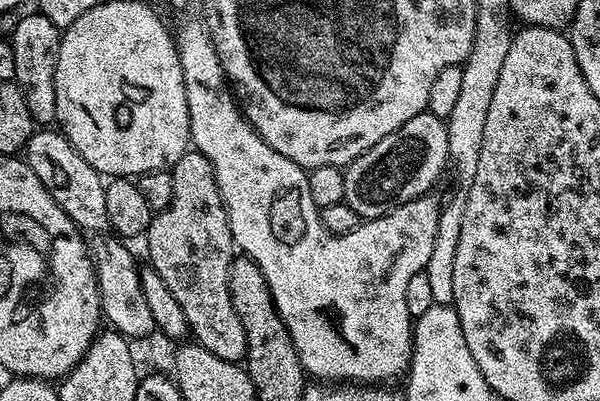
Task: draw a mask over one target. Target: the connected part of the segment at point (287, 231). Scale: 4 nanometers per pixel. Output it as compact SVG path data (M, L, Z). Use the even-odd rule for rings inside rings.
M200 18L183 20L178 27L175 27L175 38L177 40L179 61L183 65L183 85L187 89L189 137L192 146L199 153L203 153L203 157L207 157L211 163L211 169L221 194L221 200L227 209L227 221L231 225L231 237L236 250L242 256L255 261L255 265L259 265L259 269L263 273L263 277L271 291L271 297L275 301L275 309L279 313L283 325L287 325L287 333L291 333L291 341L299 353L299 361L303 365L306 376L313 378L314 375L317 378L314 380L324 381L329 385L341 385L344 383L349 385L385 385L393 381L389 379L397 379L400 375L402 378L408 372L409 362L413 356L414 320L407 313L407 285L411 282L411 277L415 277L415 273L425 269L427 261L431 257L431 248L435 246L435 233L439 233L442 200L437 200L436 194L433 193L420 195L418 199L407 201L403 205L391 209L386 215L381 215L378 219L364 220L358 227L351 229L351 233L333 235L323 225L320 210L311 199L311 185L309 184L306 168L295 165L295 161L283 157L283 153L275 153L275 149L271 149L271 145L267 145L267 141L263 141L263 137L257 135L253 126L242 115L238 100L231 90L229 80L225 77L225 70L215 53L213 42L204 22Z

